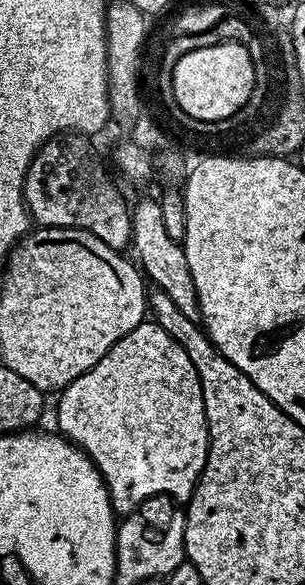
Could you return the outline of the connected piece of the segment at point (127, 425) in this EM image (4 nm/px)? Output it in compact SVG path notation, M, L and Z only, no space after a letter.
M153 320L140 322L133 332L121 336L89 372L70 382L58 398L58 433L84 450L98 468L116 515L132 514L146 498L158 494L176 500L190 498L207 463L207 417L197 368L193 368L193 360L185 356L185 348L165 328Z

